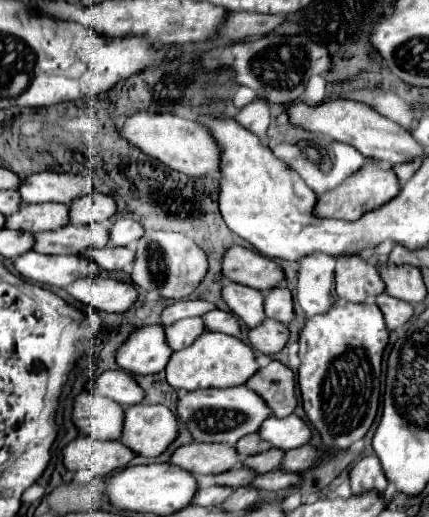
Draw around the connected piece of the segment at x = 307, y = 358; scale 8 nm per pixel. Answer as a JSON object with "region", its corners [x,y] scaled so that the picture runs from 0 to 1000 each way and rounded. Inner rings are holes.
{"region":[[[776,588],[758,607],[720,611],[697,646],[697,692],[702,708],[692,716],[692,739],[706,770],[706,793],[744,836],[748,855],[762,870],[809,870],[823,855],[841,851],[865,828],[879,789],[883,789],[883,743],[888,743],[888,692],[907,662],[907,642],[879,588],[823,588],[804,592]]]}

